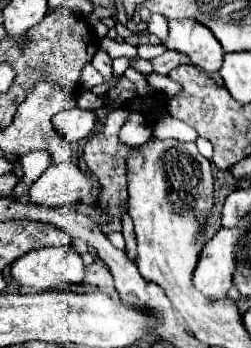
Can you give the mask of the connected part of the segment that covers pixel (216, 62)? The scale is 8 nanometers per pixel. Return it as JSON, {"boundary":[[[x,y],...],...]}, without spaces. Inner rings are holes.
{"boundary":[[[171,20],[167,48],[185,54],[193,66],[205,72],[219,72],[223,64],[223,48],[217,38],[195,20]]]}

